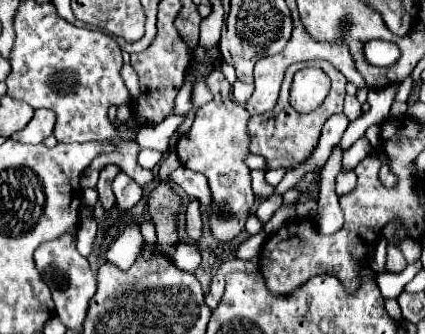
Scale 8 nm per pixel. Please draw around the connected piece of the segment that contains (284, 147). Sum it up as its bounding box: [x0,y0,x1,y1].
[247,60,347,169]

